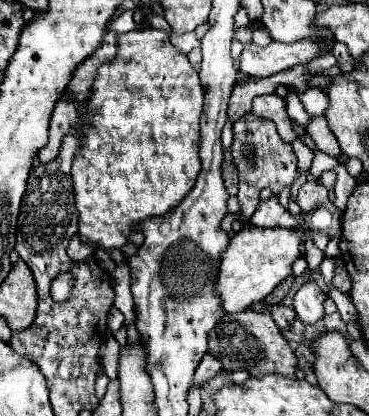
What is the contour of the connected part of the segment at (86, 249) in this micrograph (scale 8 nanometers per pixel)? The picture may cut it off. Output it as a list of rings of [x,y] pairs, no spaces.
[[[79,236],[71,238],[71,242],[69,242],[69,246],[67,246],[67,254],[69,254],[69,258],[73,258],[73,262],[81,262],[81,260],[93,256],[93,250],[95,250],[95,248],[93,248],[91,244],[81,242]]]

